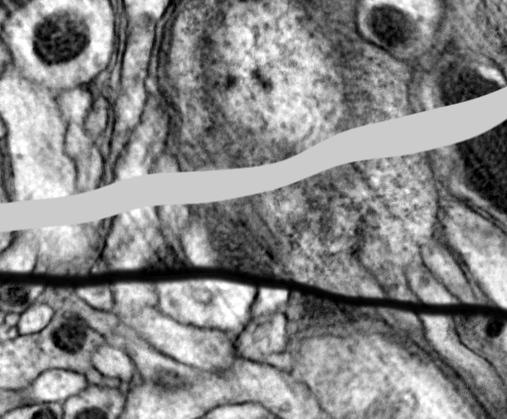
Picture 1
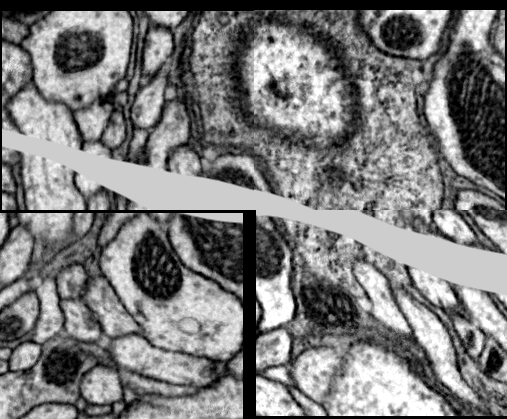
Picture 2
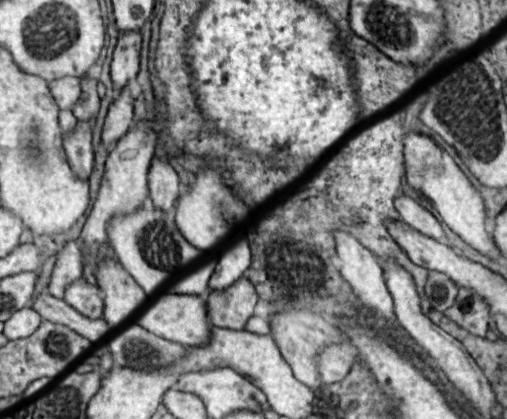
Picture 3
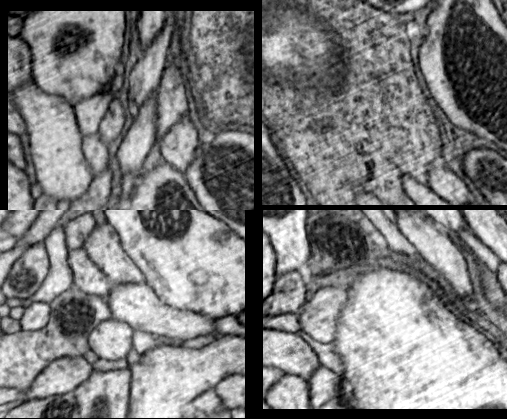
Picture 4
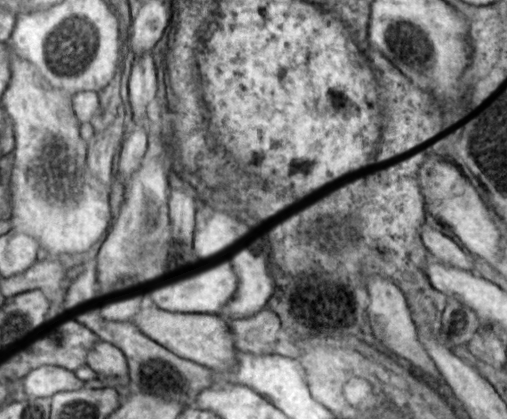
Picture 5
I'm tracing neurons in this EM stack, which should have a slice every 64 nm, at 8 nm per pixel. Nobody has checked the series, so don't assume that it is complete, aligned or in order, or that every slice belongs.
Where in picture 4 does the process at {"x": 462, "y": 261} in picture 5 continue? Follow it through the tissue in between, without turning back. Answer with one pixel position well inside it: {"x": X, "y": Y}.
{"x": 444, "y": 182}

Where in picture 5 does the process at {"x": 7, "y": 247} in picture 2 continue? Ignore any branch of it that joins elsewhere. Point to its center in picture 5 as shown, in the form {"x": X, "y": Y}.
{"x": 14, "y": 254}

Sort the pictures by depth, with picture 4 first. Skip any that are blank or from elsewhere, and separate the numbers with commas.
4, 2, 1, 3, 5

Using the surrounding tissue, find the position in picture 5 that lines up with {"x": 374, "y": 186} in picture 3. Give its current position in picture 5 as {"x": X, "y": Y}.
{"x": 397, "y": 213}

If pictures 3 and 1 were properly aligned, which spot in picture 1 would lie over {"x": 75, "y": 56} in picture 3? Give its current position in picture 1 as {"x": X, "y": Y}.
{"x": 85, "y": 62}

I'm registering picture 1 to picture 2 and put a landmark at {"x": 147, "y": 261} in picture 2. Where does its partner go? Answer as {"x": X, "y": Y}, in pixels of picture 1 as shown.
{"x": 155, "y": 261}

